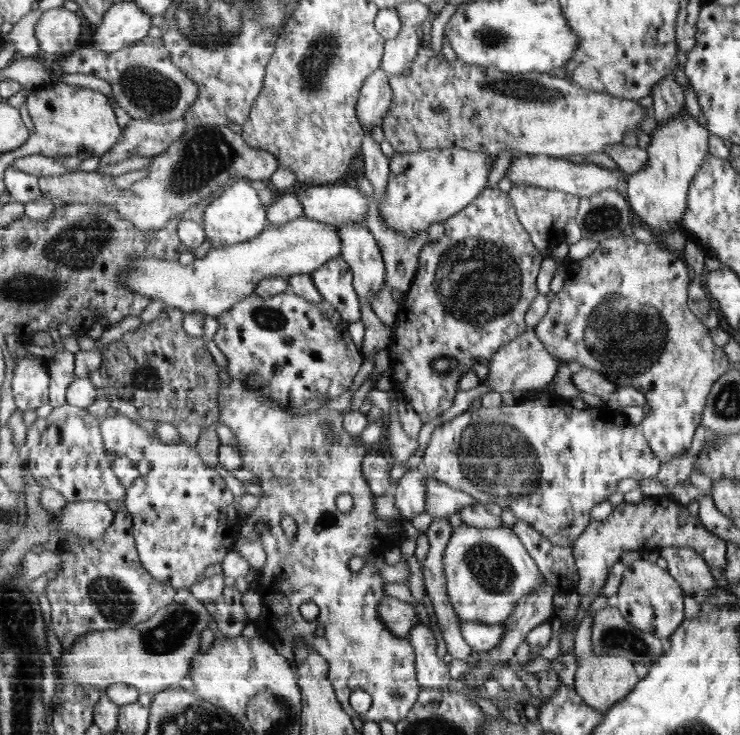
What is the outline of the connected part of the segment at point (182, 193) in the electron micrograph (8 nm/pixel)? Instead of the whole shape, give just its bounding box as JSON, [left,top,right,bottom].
[41,126,281,232]

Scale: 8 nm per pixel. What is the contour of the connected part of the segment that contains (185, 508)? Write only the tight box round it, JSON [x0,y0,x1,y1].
[101,416,243,590]

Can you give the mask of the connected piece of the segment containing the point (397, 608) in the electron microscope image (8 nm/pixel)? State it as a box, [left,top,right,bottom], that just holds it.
[379,596,417,638]

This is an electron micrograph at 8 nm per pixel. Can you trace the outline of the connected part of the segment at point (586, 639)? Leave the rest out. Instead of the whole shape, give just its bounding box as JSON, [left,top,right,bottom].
[573,616,639,712]

